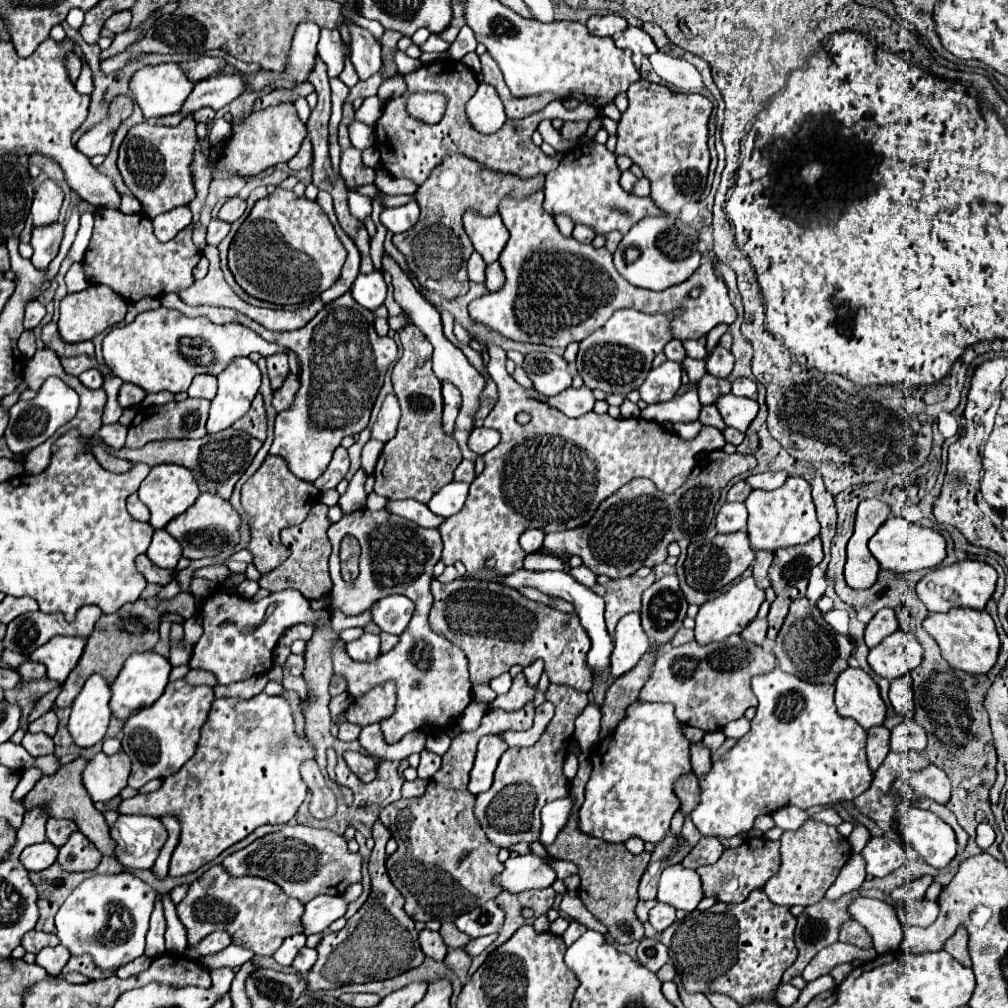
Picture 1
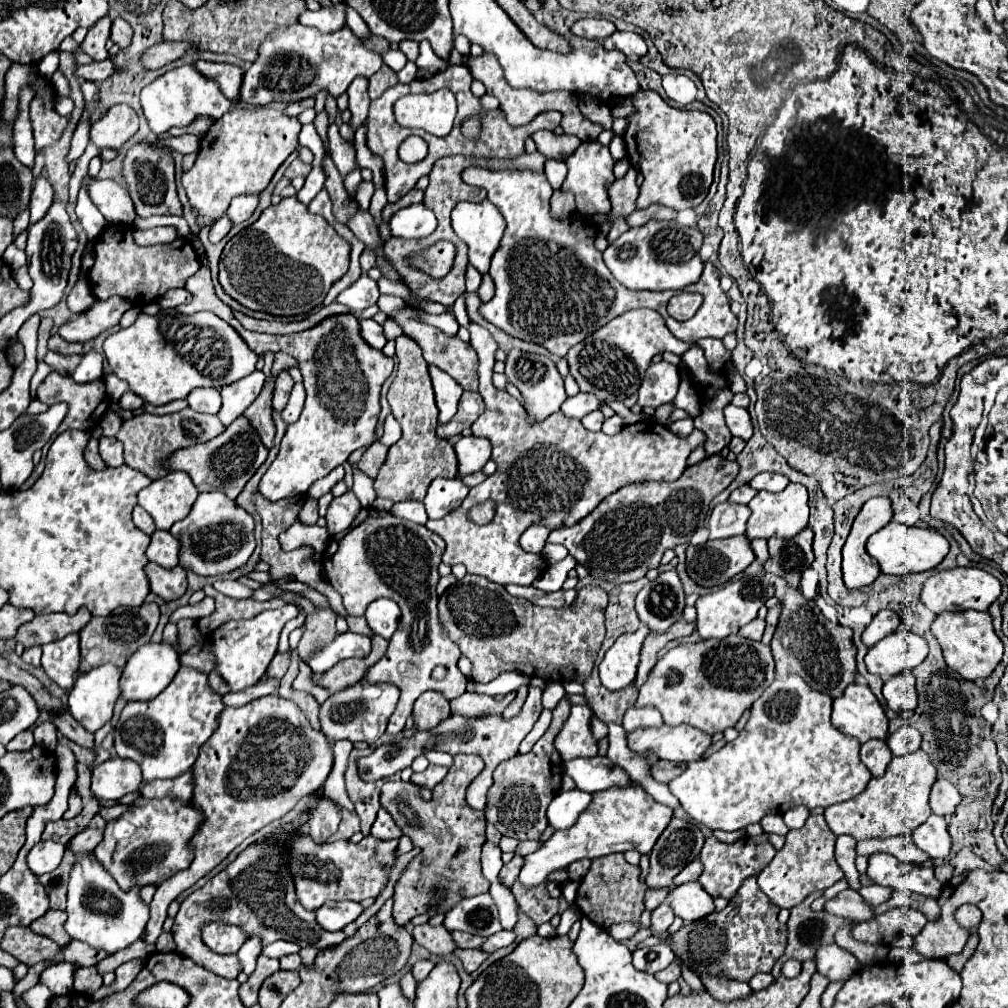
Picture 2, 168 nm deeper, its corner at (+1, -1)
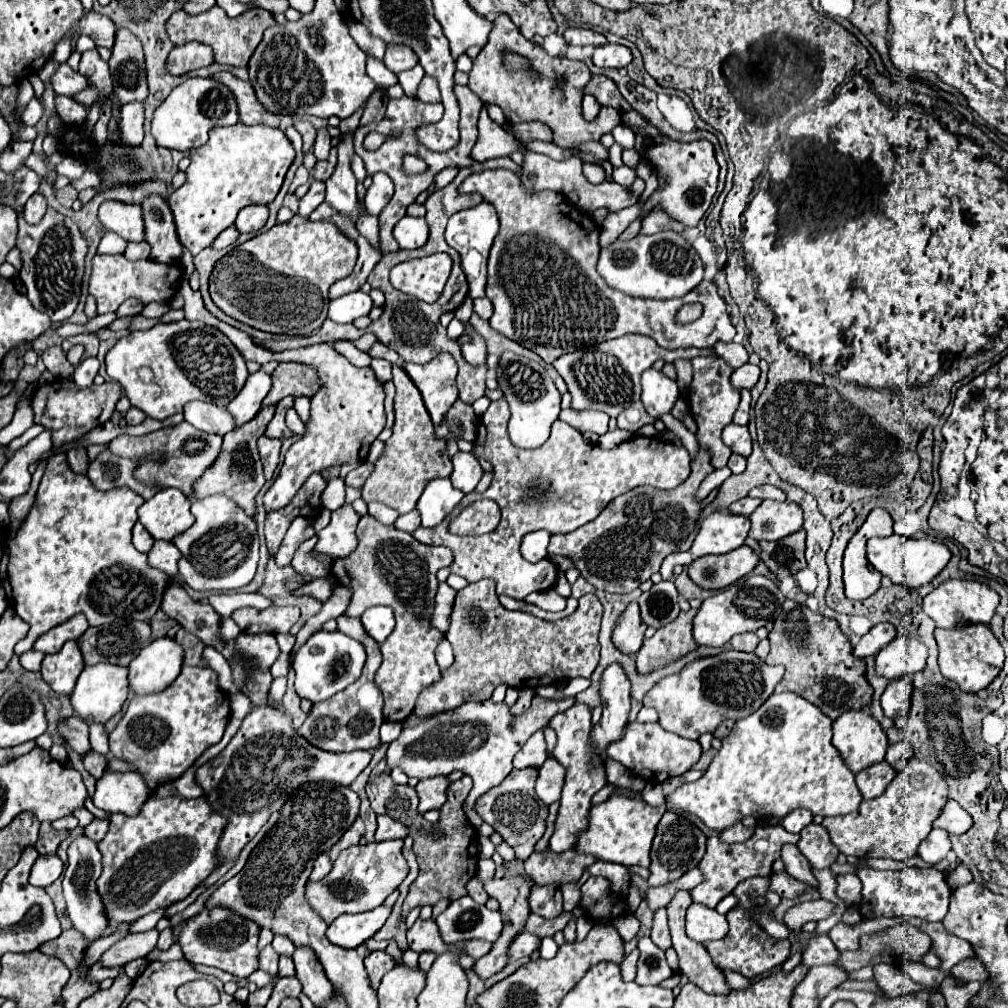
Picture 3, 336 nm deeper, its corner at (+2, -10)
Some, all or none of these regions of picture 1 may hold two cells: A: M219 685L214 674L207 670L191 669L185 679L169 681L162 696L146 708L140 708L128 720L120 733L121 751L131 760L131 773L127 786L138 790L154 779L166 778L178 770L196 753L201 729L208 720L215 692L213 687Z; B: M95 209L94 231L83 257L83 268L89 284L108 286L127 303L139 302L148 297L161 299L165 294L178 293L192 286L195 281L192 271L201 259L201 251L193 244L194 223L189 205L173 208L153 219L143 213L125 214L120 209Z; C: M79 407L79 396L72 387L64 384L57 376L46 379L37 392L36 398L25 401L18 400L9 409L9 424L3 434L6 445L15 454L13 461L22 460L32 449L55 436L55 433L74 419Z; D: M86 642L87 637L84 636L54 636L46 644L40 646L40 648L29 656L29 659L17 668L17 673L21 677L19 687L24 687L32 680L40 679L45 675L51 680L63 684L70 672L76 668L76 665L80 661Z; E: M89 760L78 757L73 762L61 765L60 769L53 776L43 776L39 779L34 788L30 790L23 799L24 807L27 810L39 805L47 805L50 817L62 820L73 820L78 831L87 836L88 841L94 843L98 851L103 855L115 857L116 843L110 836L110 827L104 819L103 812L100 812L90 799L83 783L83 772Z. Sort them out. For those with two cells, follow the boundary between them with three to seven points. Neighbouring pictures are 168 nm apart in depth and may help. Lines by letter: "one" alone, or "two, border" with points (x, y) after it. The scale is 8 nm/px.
A: two, border (185, 679), (191, 684), (205, 684), (212, 687)
B: two, border (152, 219), (153, 234), (160, 241), (168, 241), (183, 227), (192, 223)
C: one
D: two, border (29, 659), (39, 661), (45, 667), (46, 674)
E: one

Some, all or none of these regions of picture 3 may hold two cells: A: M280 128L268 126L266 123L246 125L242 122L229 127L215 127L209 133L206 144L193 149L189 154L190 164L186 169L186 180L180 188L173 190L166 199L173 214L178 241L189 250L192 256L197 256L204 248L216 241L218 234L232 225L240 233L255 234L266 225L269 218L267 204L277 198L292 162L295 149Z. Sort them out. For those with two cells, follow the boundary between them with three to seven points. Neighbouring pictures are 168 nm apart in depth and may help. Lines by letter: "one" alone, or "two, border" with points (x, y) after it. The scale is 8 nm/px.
A: two, border (266, 205), (264, 203), (246, 205), (235, 217), (235, 224)

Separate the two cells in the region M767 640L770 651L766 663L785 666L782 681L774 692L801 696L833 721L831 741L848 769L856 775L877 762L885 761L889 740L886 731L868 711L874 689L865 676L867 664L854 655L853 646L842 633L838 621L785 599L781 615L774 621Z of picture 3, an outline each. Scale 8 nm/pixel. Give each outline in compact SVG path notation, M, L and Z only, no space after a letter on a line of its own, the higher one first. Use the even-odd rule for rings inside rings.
M785 599L781 615L774 621L767 640L770 651L765 658L766 663L785 666L782 681L776 685L774 692L801 696L820 708L832 721L844 713L862 710L871 704L874 689L865 676L867 664L854 655L853 646L842 633L837 620Z
M868 708L847 712L839 716L832 723L832 733L831 741L834 748L840 753L845 765L854 775L859 774L861 770L868 769L869 766L876 765L877 762L885 761L889 740L886 731L869 714Z

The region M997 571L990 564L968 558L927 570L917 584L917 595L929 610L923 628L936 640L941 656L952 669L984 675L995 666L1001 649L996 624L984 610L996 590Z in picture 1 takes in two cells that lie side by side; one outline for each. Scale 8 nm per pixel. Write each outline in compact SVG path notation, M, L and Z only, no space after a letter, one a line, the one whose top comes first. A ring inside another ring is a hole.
M968 558L944 567L927 570L917 584L917 595L929 613L945 613L951 608L982 610L996 590L997 571L990 564Z
M957 607L945 613L929 613L923 628L936 640L941 656L952 669L971 675L984 675L995 666L1001 649L996 624L986 610Z

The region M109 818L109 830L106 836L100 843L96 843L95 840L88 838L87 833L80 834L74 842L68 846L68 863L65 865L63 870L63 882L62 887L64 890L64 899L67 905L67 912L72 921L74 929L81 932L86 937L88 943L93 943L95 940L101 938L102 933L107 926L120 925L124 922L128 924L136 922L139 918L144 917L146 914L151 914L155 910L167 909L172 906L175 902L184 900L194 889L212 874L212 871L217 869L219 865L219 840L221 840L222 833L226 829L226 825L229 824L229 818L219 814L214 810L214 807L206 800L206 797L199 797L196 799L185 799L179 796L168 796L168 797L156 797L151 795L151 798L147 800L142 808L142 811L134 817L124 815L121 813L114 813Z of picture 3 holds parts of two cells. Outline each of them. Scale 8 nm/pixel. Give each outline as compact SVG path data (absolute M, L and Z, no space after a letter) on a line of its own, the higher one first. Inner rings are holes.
M153 794L137 816L110 816L108 833L98 843L102 870L96 880L110 925L136 922L146 914L184 900L220 866L219 840L229 818L216 812L206 797L185 799Z
M87 833L80 834L74 842L70 843L67 850L68 863L63 870L64 878L62 882L67 912L74 929L81 932L88 943L93 943L101 938L102 933L109 925L96 887L96 880L102 870L101 852L98 849L98 843L88 838Z

